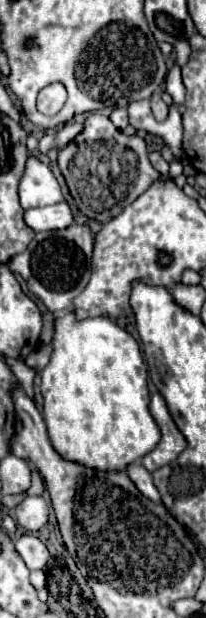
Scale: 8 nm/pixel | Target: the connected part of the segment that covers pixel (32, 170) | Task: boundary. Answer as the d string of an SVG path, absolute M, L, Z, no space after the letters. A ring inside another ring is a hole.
M29 157L27 161L27 169L19 185L19 197L21 197L23 209L55 205L63 201L61 187L53 171L41 161L37 161L35 157Z

